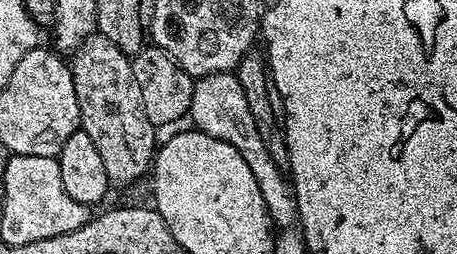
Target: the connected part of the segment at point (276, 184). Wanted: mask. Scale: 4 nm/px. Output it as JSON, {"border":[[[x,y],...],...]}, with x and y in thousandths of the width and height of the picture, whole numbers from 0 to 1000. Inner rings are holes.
{"border":[[[512,287],[451,291],[446,307],[433,311],[422,346],[414,465],[416,476],[427,476],[420,480],[425,508],[449,520],[475,551],[492,551],[492,567],[510,567],[510,583],[527,598],[527,630],[545,646],[545,677],[554,677],[554,697],[562,709],[562,740],[571,740],[571,787],[580,787],[580,819],[593,839],[595,878],[613,909],[628,906],[635,890],[643,894],[654,866],[643,744],[624,697],[621,673],[611,669],[571,559],[536,358],[527,346],[516,295]]]}

